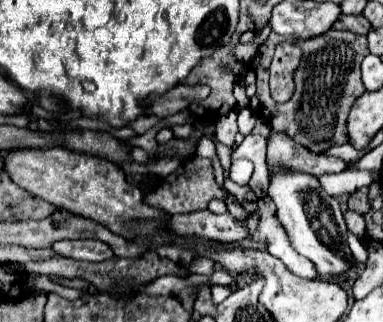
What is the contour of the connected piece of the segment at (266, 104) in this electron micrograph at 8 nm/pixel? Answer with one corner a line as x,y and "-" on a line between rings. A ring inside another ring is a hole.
329,30
321,36
295,40
295,44
303,50
299,68
295,70
295,94
289,102
277,104
269,96
269,72
267,58
273,54
273,46
281,44
285,38
271,32
269,38
259,48
257,56
249,64
249,78
245,80
249,108
269,122
271,132
283,132
293,142
305,146
307,150
321,154
331,146
339,146
349,142
347,136
347,116
353,102
365,92
361,82
361,60
367,56
367,40
361,34
353,34
347,30

